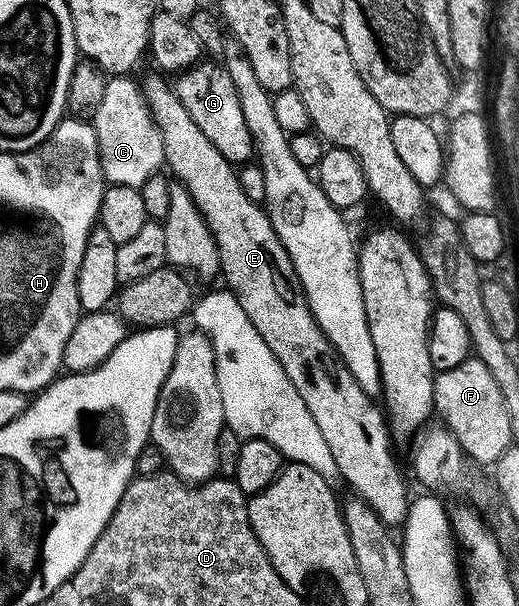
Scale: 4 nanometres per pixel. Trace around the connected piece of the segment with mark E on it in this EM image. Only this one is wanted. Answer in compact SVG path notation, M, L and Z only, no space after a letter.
M154 74L142 80L141 86L147 108L163 134L163 158L166 166L171 166L170 174L193 197L217 241L219 269L221 279L227 282L224 283L226 290L237 297L237 303L245 309L249 321L253 321L253 328L269 345L304 399L346 485L348 483L355 490L352 492L375 510L388 528L398 528L406 521L409 496L407 483L391 452L393 440L380 404L357 385L347 366L331 348L325 333L321 333L307 298L303 296L303 286L299 284L293 261L289 261L285 245L281 245L271 228L266 210L241 193L236 168L220 153L217 145L197 129L197 121L185 113L172 84L166 83L162 74Z

